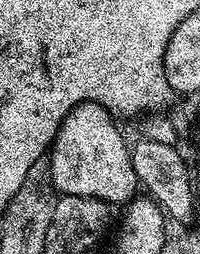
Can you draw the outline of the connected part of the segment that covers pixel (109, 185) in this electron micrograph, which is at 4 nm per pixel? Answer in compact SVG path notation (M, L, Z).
M84 100L65 117L57 130L57 136L52 142L48 153L49 179L61 196L86 196L99 198L114 206L124 206L138 195L139 185L133 163L129 161L130 145L125 145L125 136L117 129L118 121L114 113L98 104L95 100Z

